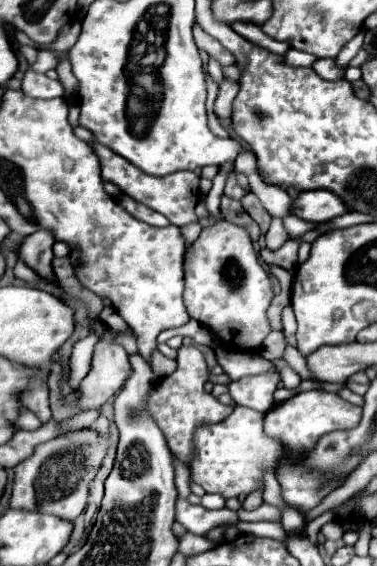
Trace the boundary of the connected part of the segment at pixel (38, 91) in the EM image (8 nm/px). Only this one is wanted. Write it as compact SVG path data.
M33 70L25 72L23 92L31 98L59 98L65 96L65 90L59 80L49 80L45 74L37 74Z

